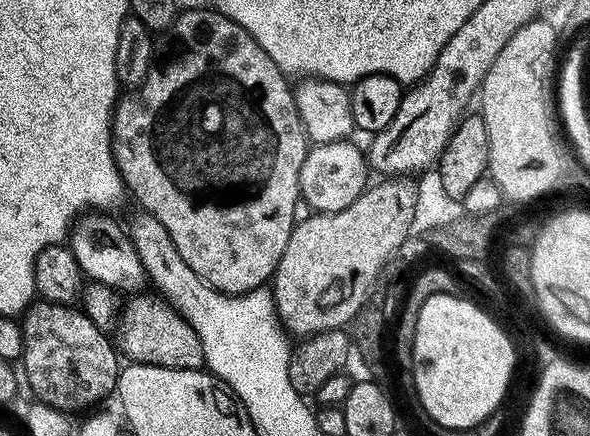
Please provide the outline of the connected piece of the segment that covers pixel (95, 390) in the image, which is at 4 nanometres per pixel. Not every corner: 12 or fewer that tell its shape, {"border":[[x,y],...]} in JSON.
{"border":[[38,299],[22,375],[73,413],[117,390],[117,348],[81,308]]}

